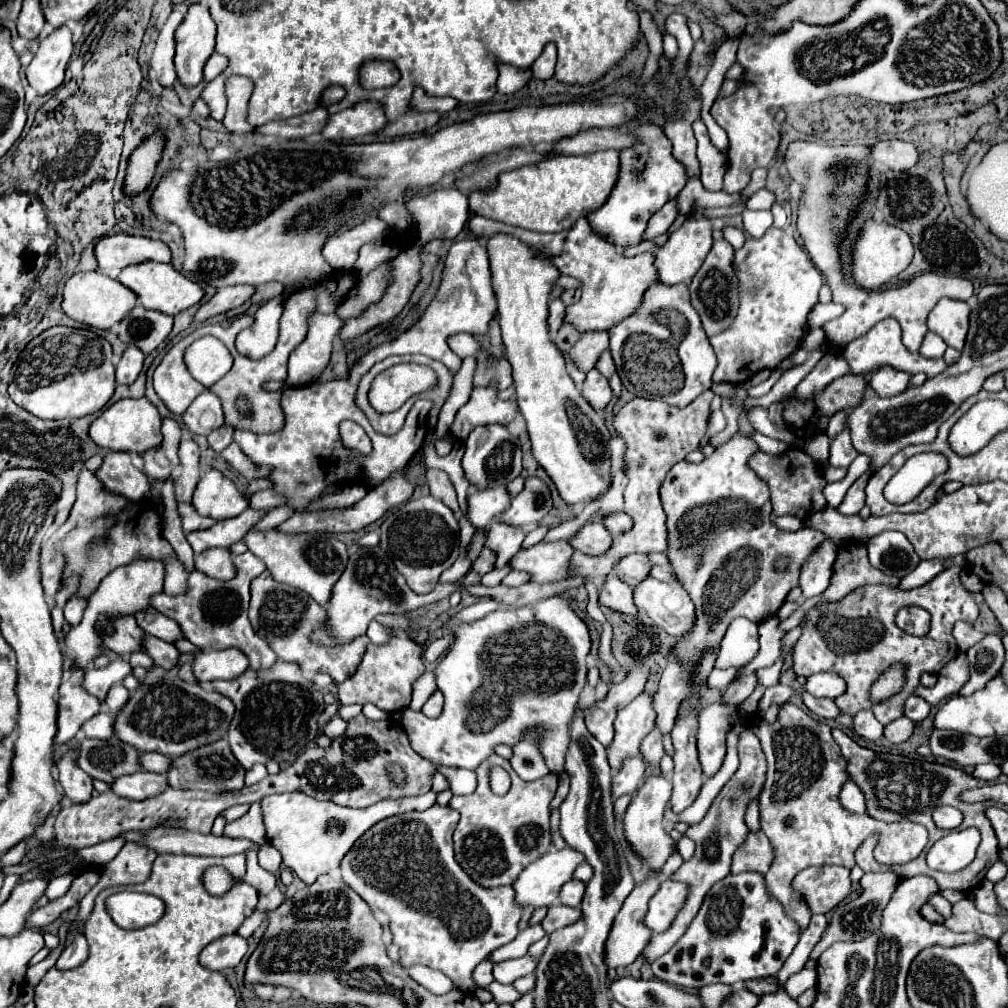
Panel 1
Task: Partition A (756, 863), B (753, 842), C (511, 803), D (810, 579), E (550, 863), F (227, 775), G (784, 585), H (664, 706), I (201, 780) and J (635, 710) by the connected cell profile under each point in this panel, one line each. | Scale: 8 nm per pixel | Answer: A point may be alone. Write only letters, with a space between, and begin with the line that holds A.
A B
C
D
E
F I
G
H
J

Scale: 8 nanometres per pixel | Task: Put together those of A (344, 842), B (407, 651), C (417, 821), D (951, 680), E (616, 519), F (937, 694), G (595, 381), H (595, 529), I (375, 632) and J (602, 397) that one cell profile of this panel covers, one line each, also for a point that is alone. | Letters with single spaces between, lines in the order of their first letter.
A
B
C
D F
E
G J
H
I

